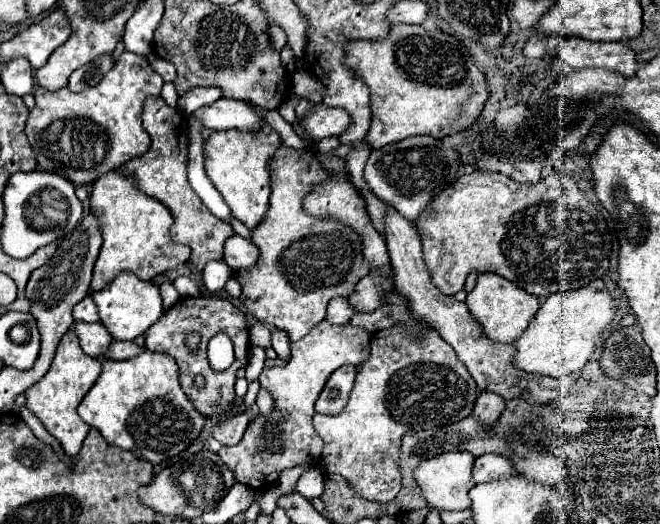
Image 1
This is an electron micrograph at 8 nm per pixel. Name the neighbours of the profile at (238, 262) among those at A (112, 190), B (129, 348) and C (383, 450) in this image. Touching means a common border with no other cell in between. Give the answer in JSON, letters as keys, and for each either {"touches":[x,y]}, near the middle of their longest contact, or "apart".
{"A":"apart","B":"apart","C":"apart"}

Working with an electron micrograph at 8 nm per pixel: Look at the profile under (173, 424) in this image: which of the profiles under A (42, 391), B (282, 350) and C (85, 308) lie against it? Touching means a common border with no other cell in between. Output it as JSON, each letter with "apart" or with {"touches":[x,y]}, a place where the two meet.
{"A":{"touches":[86,394]},"B":"apart","C":"apart"}

